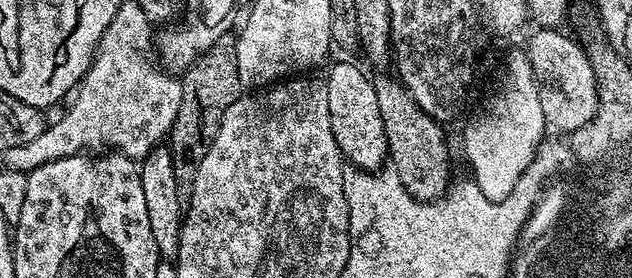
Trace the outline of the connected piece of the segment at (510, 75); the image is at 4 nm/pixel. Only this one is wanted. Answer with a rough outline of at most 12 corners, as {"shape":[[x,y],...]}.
{"shape":[[526,53],[463,130],[470,177],[500,202],[548,129]]}

